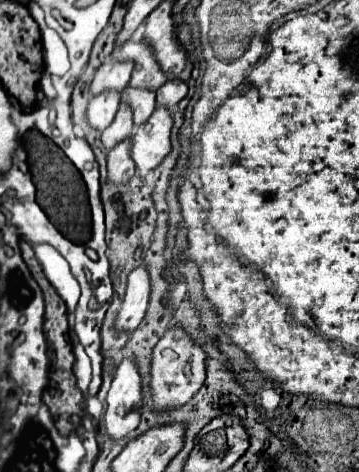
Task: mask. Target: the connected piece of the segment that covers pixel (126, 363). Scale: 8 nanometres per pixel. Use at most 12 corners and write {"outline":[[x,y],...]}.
{"outline":[[136,362],[116,368],[104,424],[114,442],[138,426],[142,406]]}

